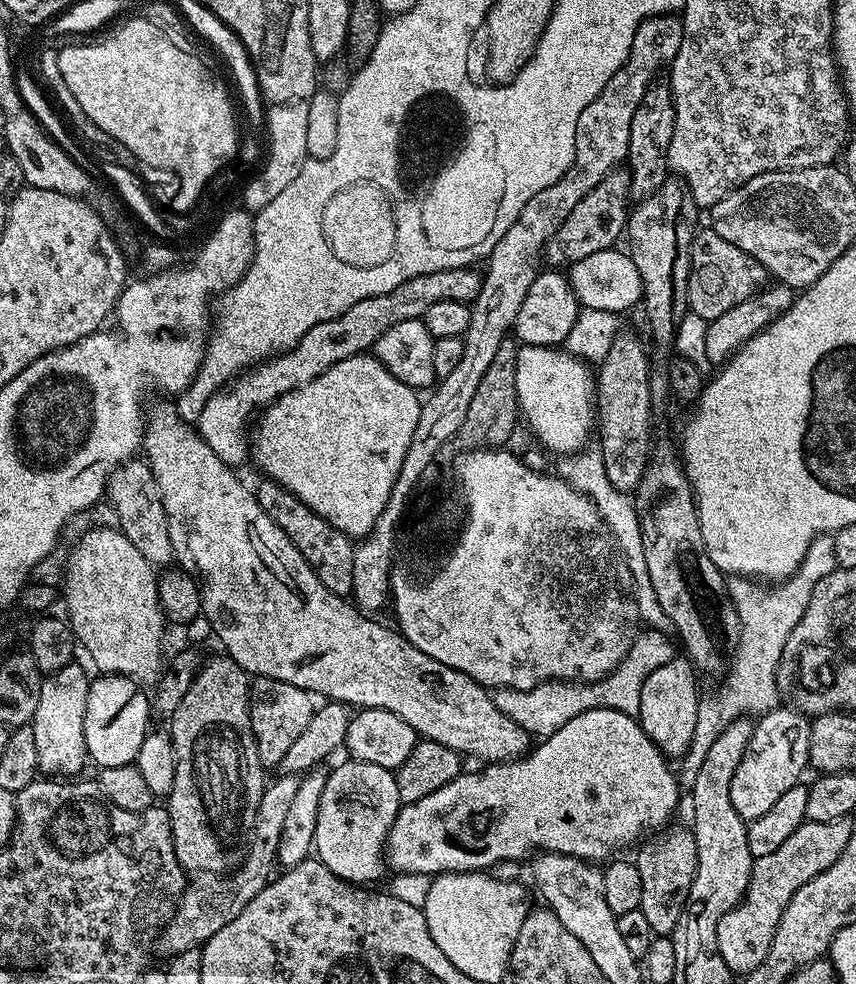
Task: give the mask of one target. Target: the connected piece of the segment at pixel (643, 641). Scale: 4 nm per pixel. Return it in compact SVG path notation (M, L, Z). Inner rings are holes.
M651 630L645 633L645 636L644 633L637 635L619 668L603 680L584 683L549 680L548 683L539 684L537 688L531 688L528 692L498 688L494 692L496 708L536 738L554 734L554 730L562 730L562 726L566 726L570 718L578 718L578 714L591 708L613 708L636 716L639 710L639 691L642 690L647 675L676 656L676 650L670 642L671 637L667 633Z

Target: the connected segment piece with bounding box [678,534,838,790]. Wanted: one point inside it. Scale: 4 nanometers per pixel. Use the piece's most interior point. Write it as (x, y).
(767, 615)

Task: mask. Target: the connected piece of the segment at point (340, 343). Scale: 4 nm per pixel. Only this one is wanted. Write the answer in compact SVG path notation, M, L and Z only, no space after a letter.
M475 267L451 268L438 270L434 274L422 274L418 278L410 278L402 282L390 294L378 294L366 298L362 302L354 302L350 310L338 314L338 318L318 322L310 326L307 334L300 339L289 352L281 352L279 356L265 360L256 367L247 369L235 380L220 388L202 406L202 414L196 419L195 427L200 437L230 466L237 466L246 460L246 432L244 427L261 410L268 407L281 396L298 386L306 386L318 374L330 370L338 362L351 356L367 353L374 341L382 338L390 326L403 320L419 320L434 306L434 302L462 302L468 304L475 300L480 282L481 273Z

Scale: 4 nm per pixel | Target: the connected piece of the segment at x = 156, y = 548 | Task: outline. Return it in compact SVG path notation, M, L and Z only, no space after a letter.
M133 458L121 464L108 478L106 500L107 503L112 503L112 508L116 511L115 523L120 532L130 538L130 546L139 550L142 558L146 558L154 566L173 563L166 510L162 506L162 494L147 459Z

